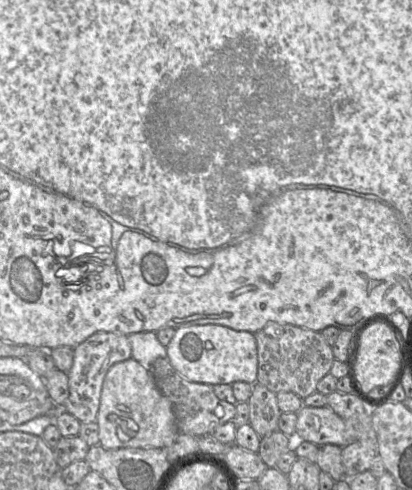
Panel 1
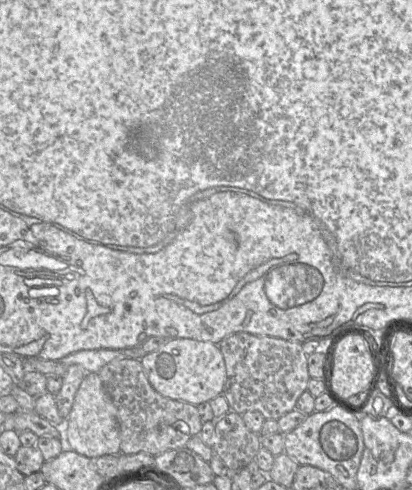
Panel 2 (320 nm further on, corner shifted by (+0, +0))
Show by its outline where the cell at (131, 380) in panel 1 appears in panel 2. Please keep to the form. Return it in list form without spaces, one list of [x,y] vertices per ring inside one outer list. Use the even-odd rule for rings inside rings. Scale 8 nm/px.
[[[87,373],[76,395],[67,418],[67,437],[73,451],[88,458],[120,453],[120,430],[117,410],[104,389],[98,373]]]

